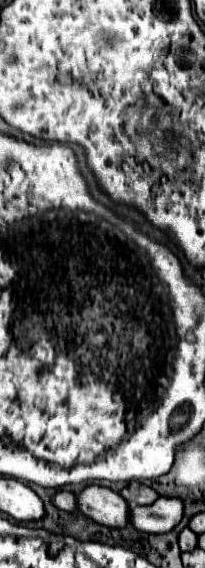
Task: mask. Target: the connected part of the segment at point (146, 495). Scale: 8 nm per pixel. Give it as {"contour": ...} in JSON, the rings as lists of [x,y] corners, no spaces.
{"contour":[[[129,482],[123,490],[121,490],[121,496],[131,504],[131,506],[137,506],[137,504],[153,504],[157,500],[157,492],[141,482]]]}

